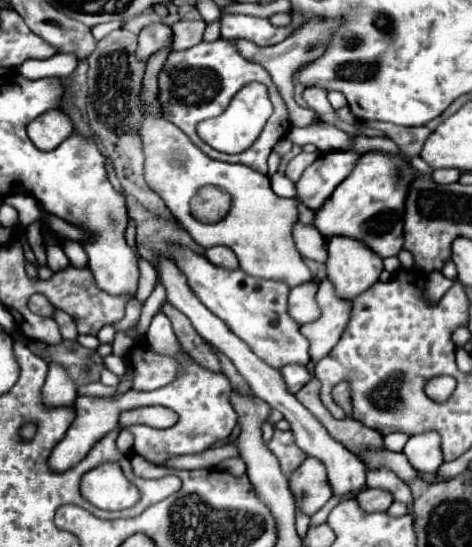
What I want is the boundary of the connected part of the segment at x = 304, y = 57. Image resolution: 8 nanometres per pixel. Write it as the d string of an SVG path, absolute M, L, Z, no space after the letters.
M313 20L313 22L307 22L305 26L297 28L297 30L295 30L287 40L283 40L281 44L267 46L267 48L259 48L259 46L255 46L253 42L247 42L247 40L241 40L241 38L235 40L235 48L237 48L237 52L239 52L243 58L261 64L261 66L269 72L273 84L279 88L279 92L281 92L281 96L283 96L283 100L285 100L285 104L287 104L289 120L291 120L293 126L309 126L309 124L313 124L313 110L311 110L311 108L299 108L299 106L293 102L293 74L295 74L301 66L305 66L305 64L317 60L317 58L325 52L325 46L327 46L327 42L329 42L329 38L331 38L331 32L333 32L335 28L337 28L335 22L329 22L329 20Z

